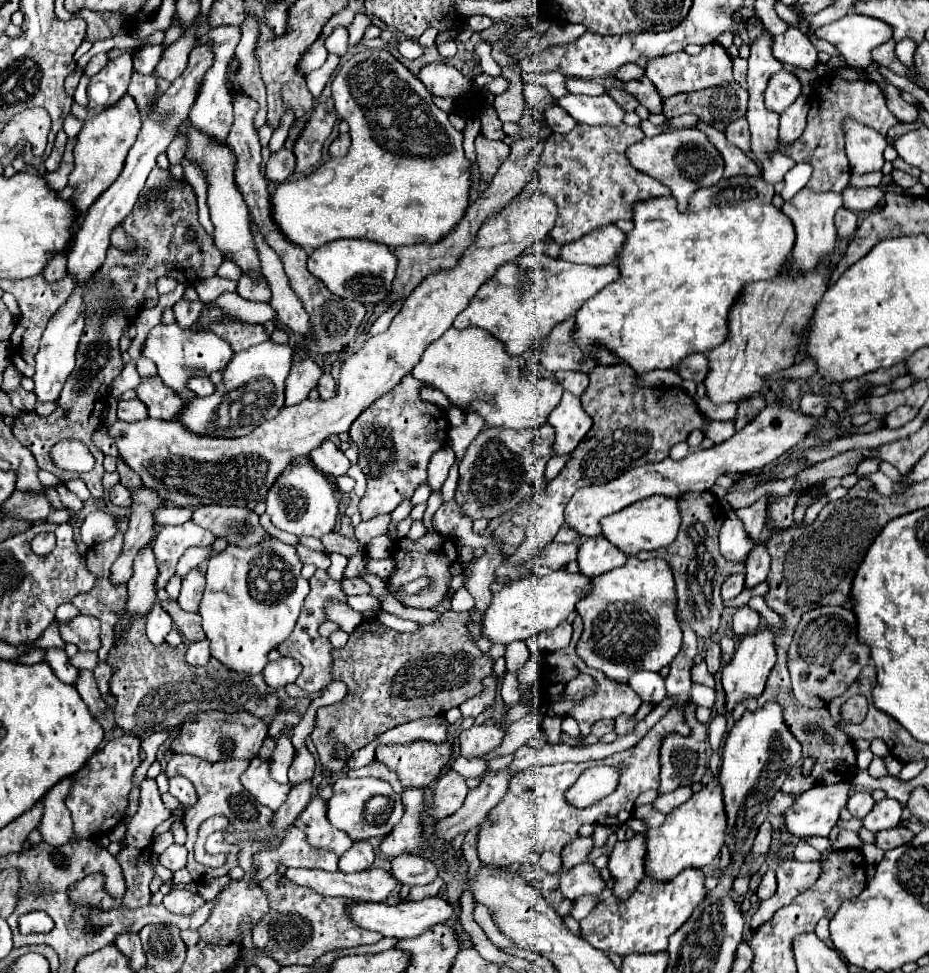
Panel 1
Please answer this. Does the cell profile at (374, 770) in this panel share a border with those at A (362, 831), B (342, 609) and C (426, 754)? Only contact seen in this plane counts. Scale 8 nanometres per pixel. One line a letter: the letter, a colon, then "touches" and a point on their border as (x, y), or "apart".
A: touches (377, 778)
B: apart
C: touches (391, 770)

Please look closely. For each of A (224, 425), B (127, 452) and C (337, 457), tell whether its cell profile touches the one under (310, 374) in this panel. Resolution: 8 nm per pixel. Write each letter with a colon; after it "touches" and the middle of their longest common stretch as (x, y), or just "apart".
A: touches (287, 377)
B: touches (297, 403)
C: apart

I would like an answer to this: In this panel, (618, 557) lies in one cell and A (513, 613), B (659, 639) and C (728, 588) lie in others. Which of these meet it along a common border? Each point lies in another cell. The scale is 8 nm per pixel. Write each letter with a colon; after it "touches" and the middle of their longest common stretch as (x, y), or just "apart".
A: touches (584, 574)
B: touches (611, 569)
C: apart

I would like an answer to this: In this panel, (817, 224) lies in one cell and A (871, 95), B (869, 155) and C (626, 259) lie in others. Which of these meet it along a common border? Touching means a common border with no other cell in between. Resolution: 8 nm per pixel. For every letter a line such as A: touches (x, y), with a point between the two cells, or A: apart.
A: touches (822, 192)
B: apart
C: touches (793, 228)

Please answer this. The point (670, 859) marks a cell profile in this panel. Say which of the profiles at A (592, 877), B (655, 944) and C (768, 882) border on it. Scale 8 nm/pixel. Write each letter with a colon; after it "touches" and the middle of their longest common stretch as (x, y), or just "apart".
A: apart
B: touches (673, 877)
C: apart

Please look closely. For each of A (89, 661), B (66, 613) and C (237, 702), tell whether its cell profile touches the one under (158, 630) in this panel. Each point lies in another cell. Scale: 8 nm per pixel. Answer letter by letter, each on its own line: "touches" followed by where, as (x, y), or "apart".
A: apart
B: apart
C: touches (146, 634)

